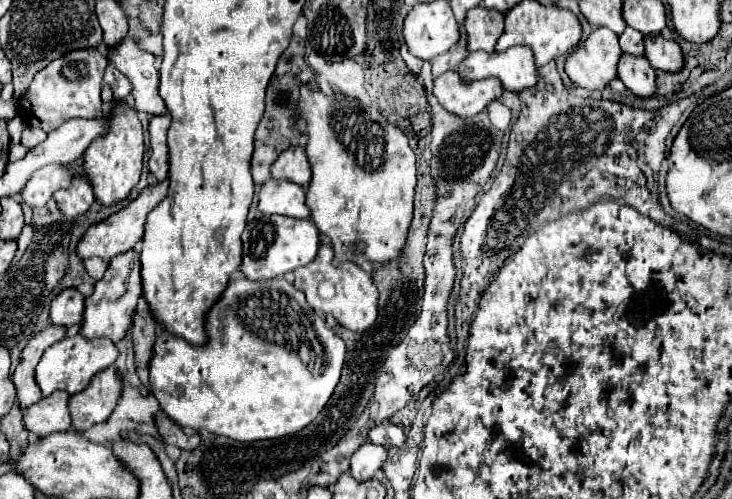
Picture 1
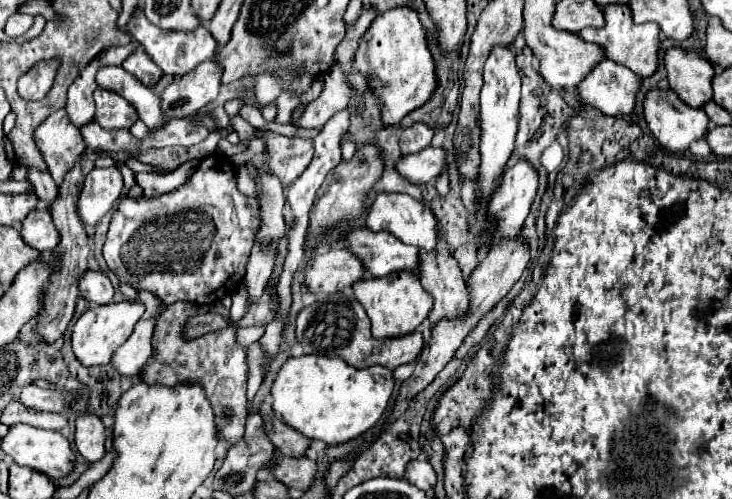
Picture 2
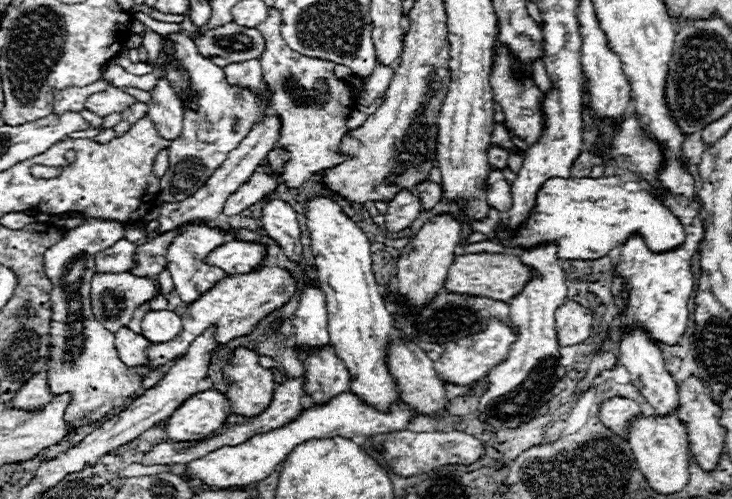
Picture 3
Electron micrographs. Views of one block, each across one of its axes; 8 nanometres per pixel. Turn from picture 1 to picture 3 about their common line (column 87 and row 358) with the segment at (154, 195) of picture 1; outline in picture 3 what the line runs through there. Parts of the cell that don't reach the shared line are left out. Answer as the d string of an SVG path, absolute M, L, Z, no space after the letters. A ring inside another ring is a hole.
M238 348L224 368L228 400L234 414L258 416L270 406L274 396L274 376L258 364L258 354L250 348Z

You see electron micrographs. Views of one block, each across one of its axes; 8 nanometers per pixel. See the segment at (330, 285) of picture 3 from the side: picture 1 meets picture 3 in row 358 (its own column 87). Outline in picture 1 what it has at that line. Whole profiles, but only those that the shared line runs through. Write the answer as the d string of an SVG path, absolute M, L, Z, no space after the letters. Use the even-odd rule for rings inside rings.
M80 334L64 338L56 344L52 344L40 358L38 366L36 366L36 382L42 390L44 396L50 396L54 390L64 390L70 396L82 392L90 380L94 378L94 374L98 374L100 370L112 366L112 362L118 358L118 350L116 346L108 340L108 338L96 338L96 340L86 340Z

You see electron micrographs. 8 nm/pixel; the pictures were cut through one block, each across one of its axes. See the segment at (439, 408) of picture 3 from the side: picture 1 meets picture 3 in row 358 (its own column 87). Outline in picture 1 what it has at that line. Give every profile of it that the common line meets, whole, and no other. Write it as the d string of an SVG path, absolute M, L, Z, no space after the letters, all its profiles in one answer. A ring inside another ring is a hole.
M114 366L96 374L96 378L92 378L84 392L74 394L68 400L72 428L78 432L86 432L94 424L108 420L118 404L120 392L122 384Z

